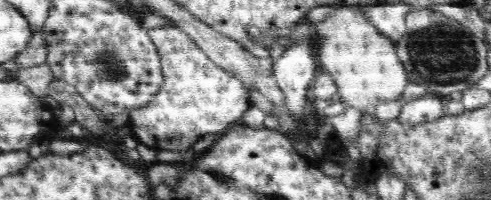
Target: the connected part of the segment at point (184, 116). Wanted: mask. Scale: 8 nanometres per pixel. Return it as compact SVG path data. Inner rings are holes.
M175 26L155 28L149 30L149 37L159 52L164 79L159 92L149 100L149 104L128 111L129 121L125 131L130 132L139 144L156 151L171 150L184 153L187 149L193 149L200 139L209 135L218 137L234 125L238 125L245 111L254 106L249 95L250 91L243 86L240 79L215 65L183 30Z

